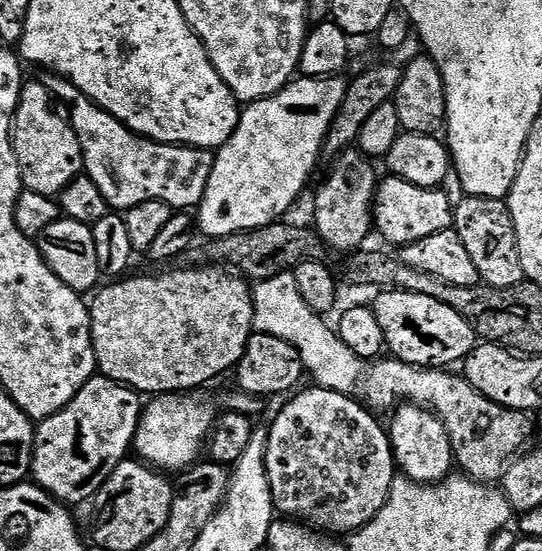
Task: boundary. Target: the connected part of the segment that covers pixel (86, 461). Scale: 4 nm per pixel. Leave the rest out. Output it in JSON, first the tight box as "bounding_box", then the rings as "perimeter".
{"bounding_box":[30,374,142,506],"perimeter":[[[99,374],[92,377],[78,390],[70,403],[54,415],[39,421],[34,428],[32,445],[32,466],[30,476],[44,492],[49,492],[55,500],[65,506],[72,504],[87,505],[95,497],[98,489],[104,485],[106,478],[126,459],[133,447],[136,431],[142,415],[142,396],[125,384],[114,382],[108,376]]]}

